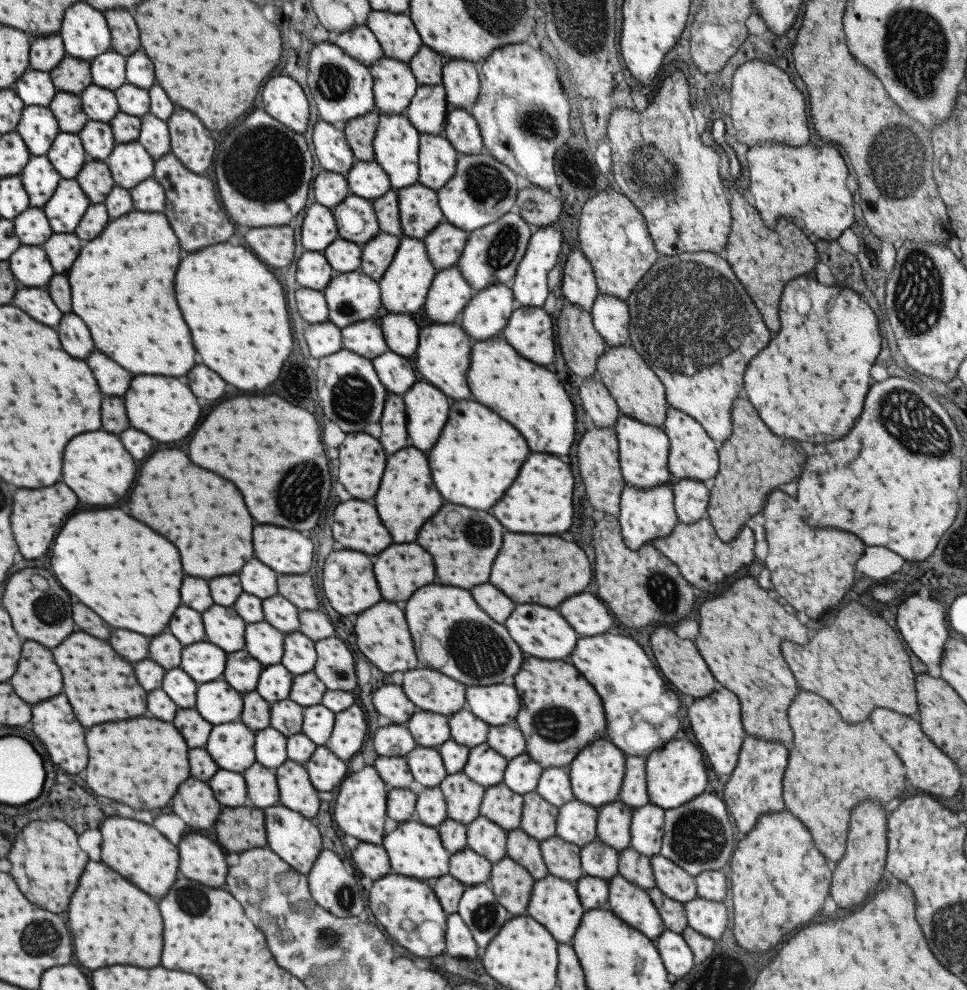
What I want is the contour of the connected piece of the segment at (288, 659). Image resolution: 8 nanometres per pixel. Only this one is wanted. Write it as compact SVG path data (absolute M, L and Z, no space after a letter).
M298 630L283 637L283 656L280 664L292 675L312 671L316 661L314 643Z

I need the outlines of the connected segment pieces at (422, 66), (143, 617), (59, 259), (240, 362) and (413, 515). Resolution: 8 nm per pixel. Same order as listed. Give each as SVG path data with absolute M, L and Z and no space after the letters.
M421 45L408 62L410 71L418 85L437 85L442 81L442 56L431 48Z
M117 508L71 516L55 536L49 566L69 594L113 628L153 636L167 626L179 606L183 572L177 548Z
M52 232L41 248L45 250L53 272L59 274L73 264L73 260L77 258L77 252L81 250L81 244L73 233Z
M227 242L191 252L175 270L173 290L201 364L239 390L261 390L277 378L291 352L285 298L275 276L251 252Z
M401 448L395 454L387 456L383 478L379 482L379 490L375 492L373 502L375 502L381 522L385 524L385 528L389 530L389 534L393 538L393 542L395 544L413 542L417 538L415 534L417 534L419 526L429 516L433 516L441 506L441 496L437 494L437 490L433 488L433 482L431 482L427 458L415 448Z

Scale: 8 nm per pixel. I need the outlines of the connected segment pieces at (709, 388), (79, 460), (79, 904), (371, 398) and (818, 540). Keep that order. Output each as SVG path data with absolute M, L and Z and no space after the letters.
M707 251L683 252L673 256L665 256L657 253L655 263L645 271L645 275L637 281L637 285L633 287L633 291L629 297L624 300L629 312L629 326L628 326L628 343L637 351L641 359L645 361L645 365L653 371L653 374L661 381L664 388L665 400L667 405L693 417L695 421L699 422L703 430L713 439L715 443L721 444L731 433L731 403L733 399L741 392L741 376L745 370L745 364L753 359L753 356L769 342L771 332L765 328L765 324L761 322L761 316L757 312L757 307L745 292L743 285L738 281L738 278L731 270L729 263L724 258L721 258L718 253Z
M103 430L85 432L69 440L69 444L65 446L61 478L63 484L67 484L81 502L103 506L117 502L131 488L135 478L135 464L131 456L123 450L117 436Z
M87 862L77 890L69 900L67 926L73 940L75 960L97 970L111 964L153 968L161 954L161 916L157 904L141 890L125 882L117 872L99 862Z
M343 348L319 360L317 366L317 394L321 398L321 412L343 432L363 432L367 424L379 422L386 390L380 383L371 360Z
M775 488L761 510L767 554L763 565L769 570L774 590L793 604L795 610L807 610L807 618L817 618L827 608L839 604L855 580L855 560L863 552L861 540L837 528L811 527L801 519L796 499Z

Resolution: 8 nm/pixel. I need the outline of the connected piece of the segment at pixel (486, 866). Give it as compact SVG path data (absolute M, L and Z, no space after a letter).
M469 847L450 855L448 874L466 887L469 885L487 883L491 863L473 852Z

